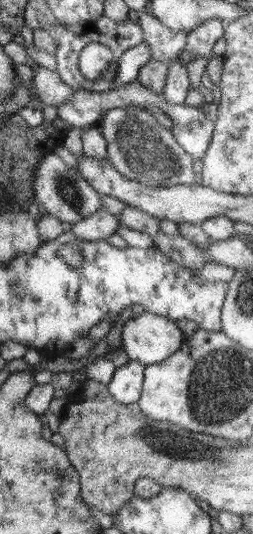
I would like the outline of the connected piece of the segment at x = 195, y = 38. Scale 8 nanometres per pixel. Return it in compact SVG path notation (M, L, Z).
M209 19L198 24L186 35L186 45L180 52L180 62L188 66L196 56L211 56L216 40L223 38L225 24L217 19Z

